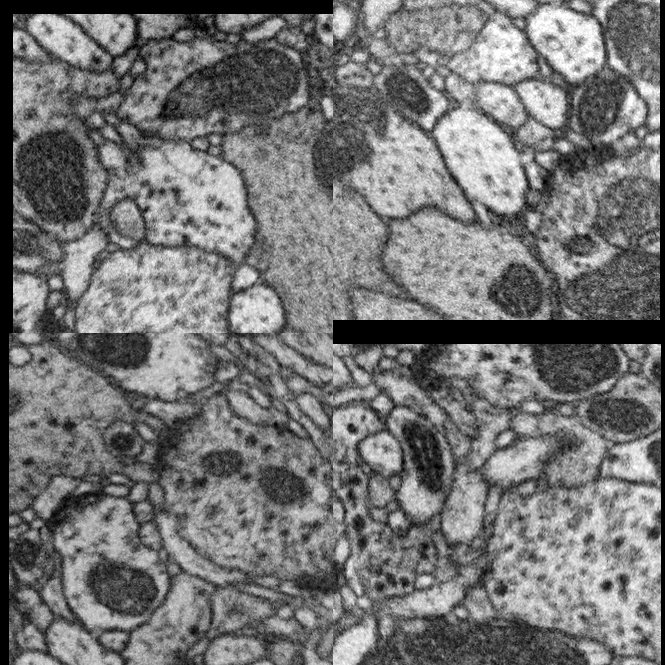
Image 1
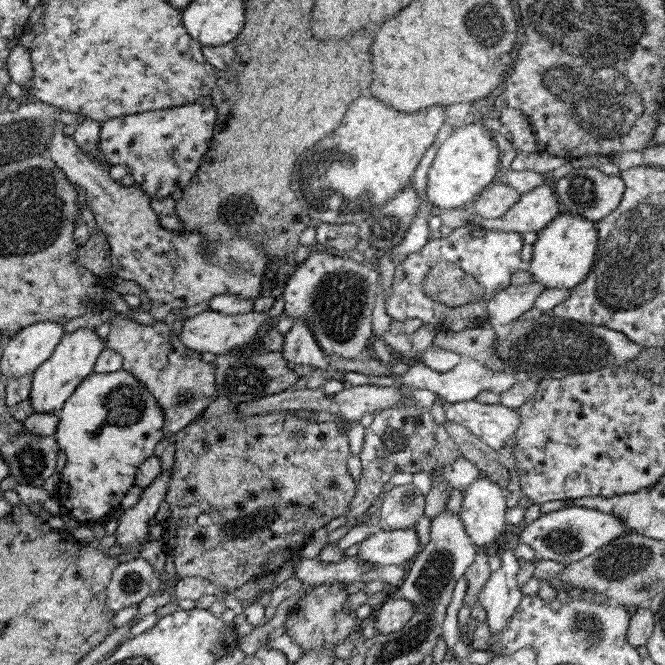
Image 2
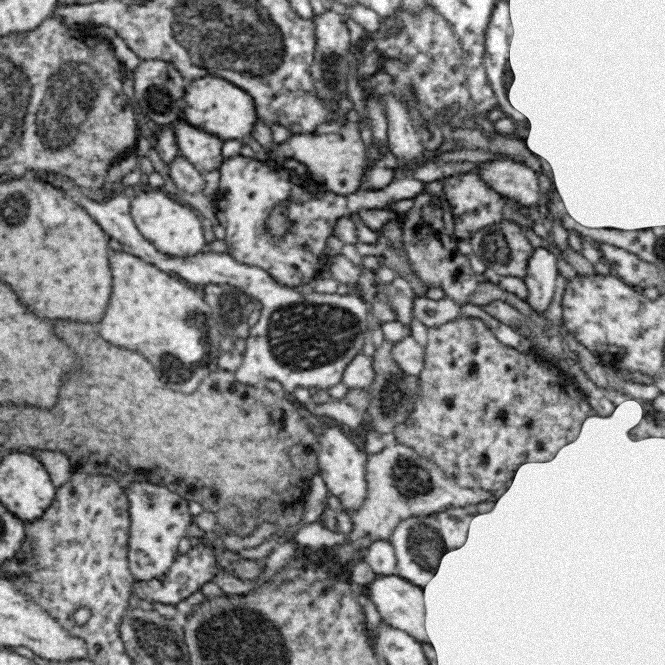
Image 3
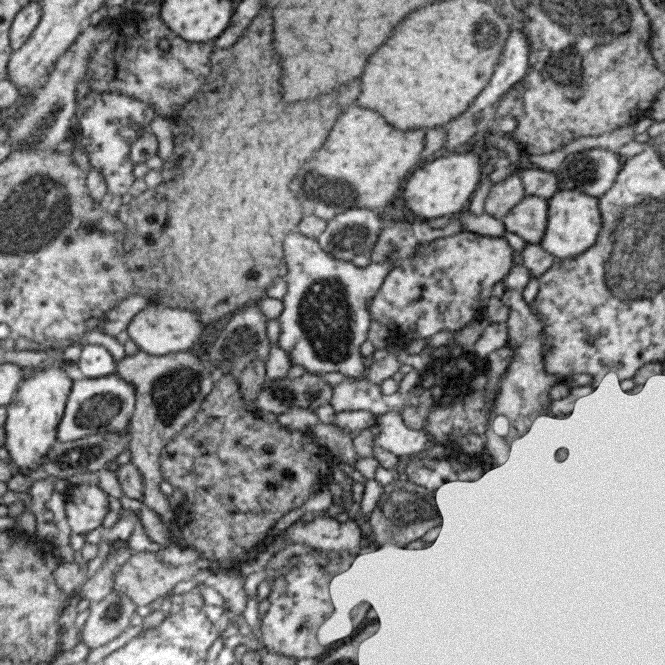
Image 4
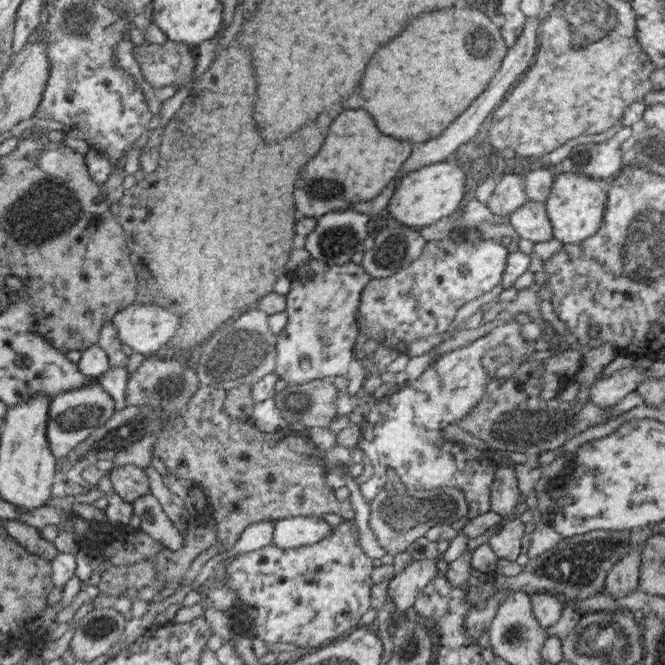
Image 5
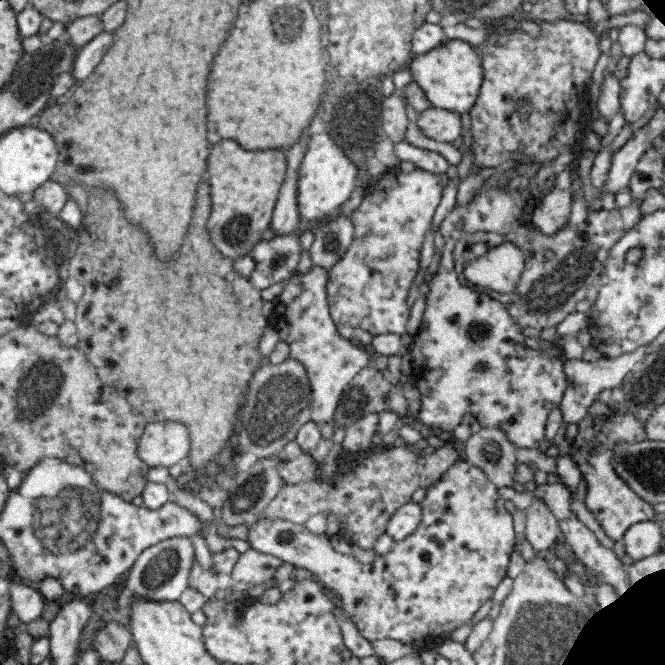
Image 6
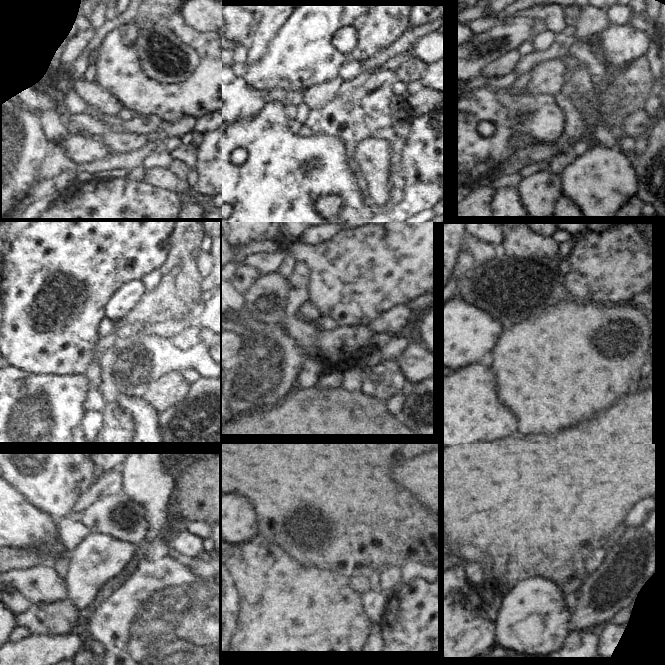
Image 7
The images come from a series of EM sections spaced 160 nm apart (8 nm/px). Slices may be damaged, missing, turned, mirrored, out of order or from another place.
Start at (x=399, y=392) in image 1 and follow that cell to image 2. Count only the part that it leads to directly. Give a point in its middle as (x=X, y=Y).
(x=396, y=612)

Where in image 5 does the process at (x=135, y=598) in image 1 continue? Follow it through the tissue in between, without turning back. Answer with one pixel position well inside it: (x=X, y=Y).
(x=74, y=416)

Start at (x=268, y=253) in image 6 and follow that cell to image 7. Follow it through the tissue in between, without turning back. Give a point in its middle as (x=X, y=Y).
(x=386, y=379)

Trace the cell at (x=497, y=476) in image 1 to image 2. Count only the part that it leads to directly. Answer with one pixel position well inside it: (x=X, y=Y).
(x=571, y=534)

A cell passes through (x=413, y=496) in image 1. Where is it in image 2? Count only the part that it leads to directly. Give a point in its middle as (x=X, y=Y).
(x=431, y=582)

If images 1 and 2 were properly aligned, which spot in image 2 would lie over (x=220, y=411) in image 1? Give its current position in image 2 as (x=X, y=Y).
(x=224, y=588)

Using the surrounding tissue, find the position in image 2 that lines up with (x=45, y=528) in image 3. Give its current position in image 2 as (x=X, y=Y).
(x=163, y=29)

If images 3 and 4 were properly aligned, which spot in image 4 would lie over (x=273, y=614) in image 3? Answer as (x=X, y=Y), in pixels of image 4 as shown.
(x=57, y=248)

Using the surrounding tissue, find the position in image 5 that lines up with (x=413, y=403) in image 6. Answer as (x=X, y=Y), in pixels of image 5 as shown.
(x=357, y=436)

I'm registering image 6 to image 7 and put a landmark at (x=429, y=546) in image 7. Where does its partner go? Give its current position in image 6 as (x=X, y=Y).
(x=93, y=259)

